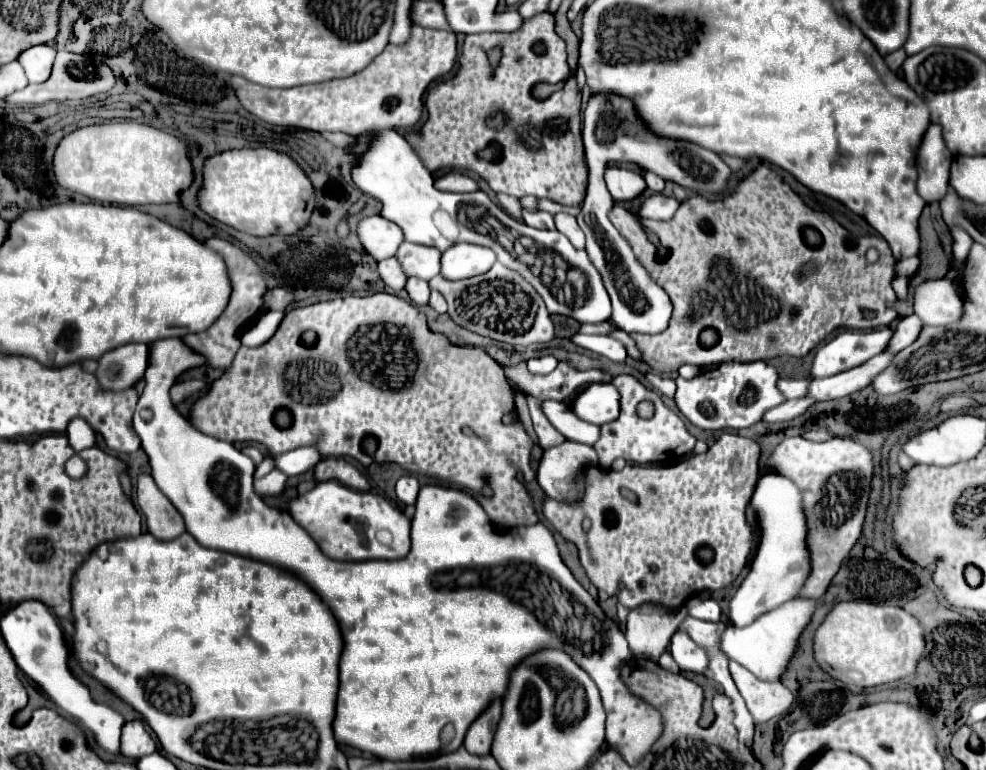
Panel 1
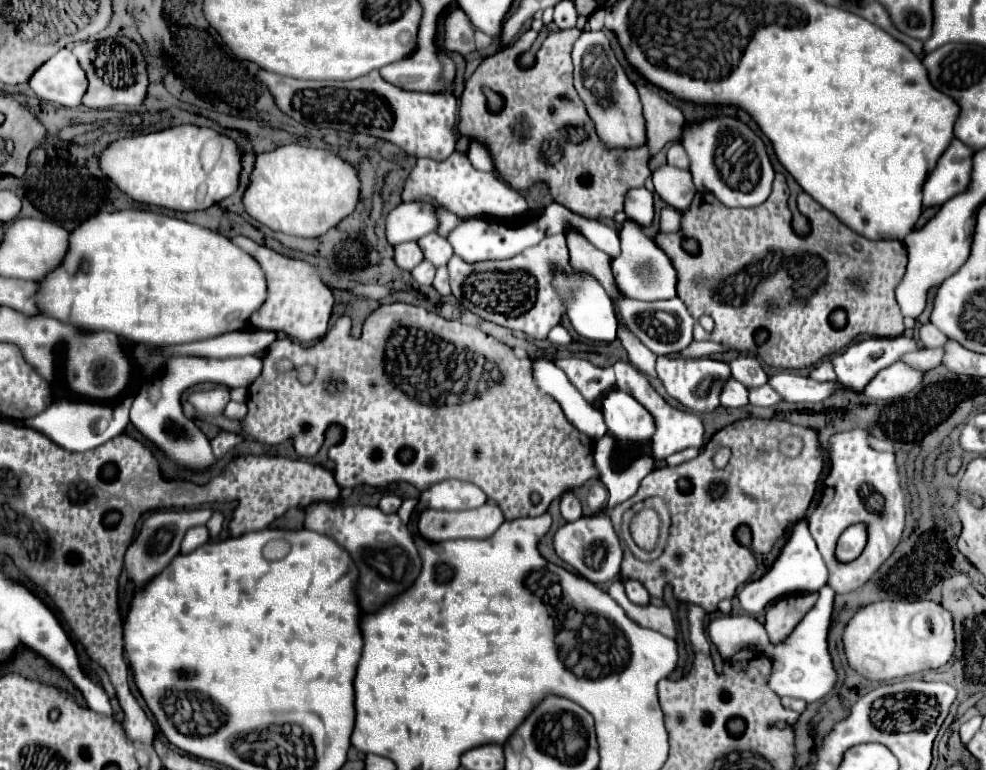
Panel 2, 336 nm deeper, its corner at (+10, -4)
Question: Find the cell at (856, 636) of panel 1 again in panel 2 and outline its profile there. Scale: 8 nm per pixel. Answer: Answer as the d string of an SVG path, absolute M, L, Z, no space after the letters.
M877 601L861 607L855 617L849 621L843 633L845 653L849 665L871 681L889 681L901 679L907 675L921 673L925 669L939 669L953 657L955 649L955 631L953 615L935 601Z

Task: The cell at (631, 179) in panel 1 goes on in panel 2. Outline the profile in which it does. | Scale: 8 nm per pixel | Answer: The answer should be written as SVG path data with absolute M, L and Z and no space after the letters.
M645 187L639 189L631 189L627 193L625 199L625 213L637 221L643 227L649 227L653 223L655 217L655 209L653 209L653 193L647 191Z

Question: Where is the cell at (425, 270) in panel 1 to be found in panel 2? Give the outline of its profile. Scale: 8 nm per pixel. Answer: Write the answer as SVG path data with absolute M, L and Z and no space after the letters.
M429 233L429 235L421 237L419 245L423 249L425 259L431 261L435 267L445 265L445 261L449 261L449 257L453 255L453 247L449 245L447 237L441 237L437 233Z

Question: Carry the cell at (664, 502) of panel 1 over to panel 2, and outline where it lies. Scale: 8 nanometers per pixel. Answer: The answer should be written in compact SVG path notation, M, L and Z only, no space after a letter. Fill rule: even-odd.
M747 417L741 421L735 421L733 425L717 431L711 441L707 443L707 447L701 449L701 453L687 461L681 463L677 467L663 467L663 469L655 469L651 471L643 481L639 491L623 505L617 505L615 509L609 511L611 521L615 531L619 533L621 529L621 515L625 509L629 509L631 505L635 505L639 499L647 499L653 495L659 495L667 501L669 511L671 511L671 531L669 531L669 543L663 551L663 555L655 561L649 563L641 563L639 559L635 559L629 549L625 547L625 555L623 555L623 563L621 563L621 579L637 579L639 583L645 585L645 589L653 595L653 597L663 597L663 589L665 585L673 587L673 595L679 601L685 603L695 603L701 605L707 613L717 611L719 601L729 599L735 595L737 587L743 585L757 569L757 561L753 559L753 551L755 553L769 553L773 549L773 545L783 537L785 529L789 525L795 525L797 521L801 521L809 509L809 503L815 495L815 487L817 481L821 477L823 471L823 449L819 443L819 435L815 429L811 427L799 427L799 425L791 425L789 421L777 421L777 419L757 419L757 417ZM785 437L799 437L803 443L803 449L799 451L797 457L789 457L785 455L779 445ZM719 447L729 447L731 449L731 459L727 463L727 467L717 469L713 465L713 455L717 453ZM739 525L747 525L751 529L753 535L753 543L751 549L741 547L735 539L735 531Z

